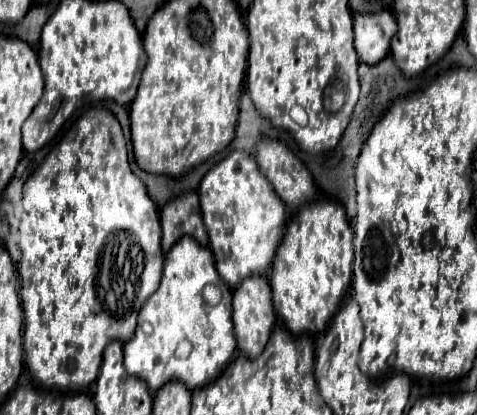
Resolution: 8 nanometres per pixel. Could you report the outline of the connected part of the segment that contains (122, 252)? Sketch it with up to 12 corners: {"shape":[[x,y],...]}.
{"shape":[[107,108],[23,186],[23,350],[85,390],[163,272]]}

